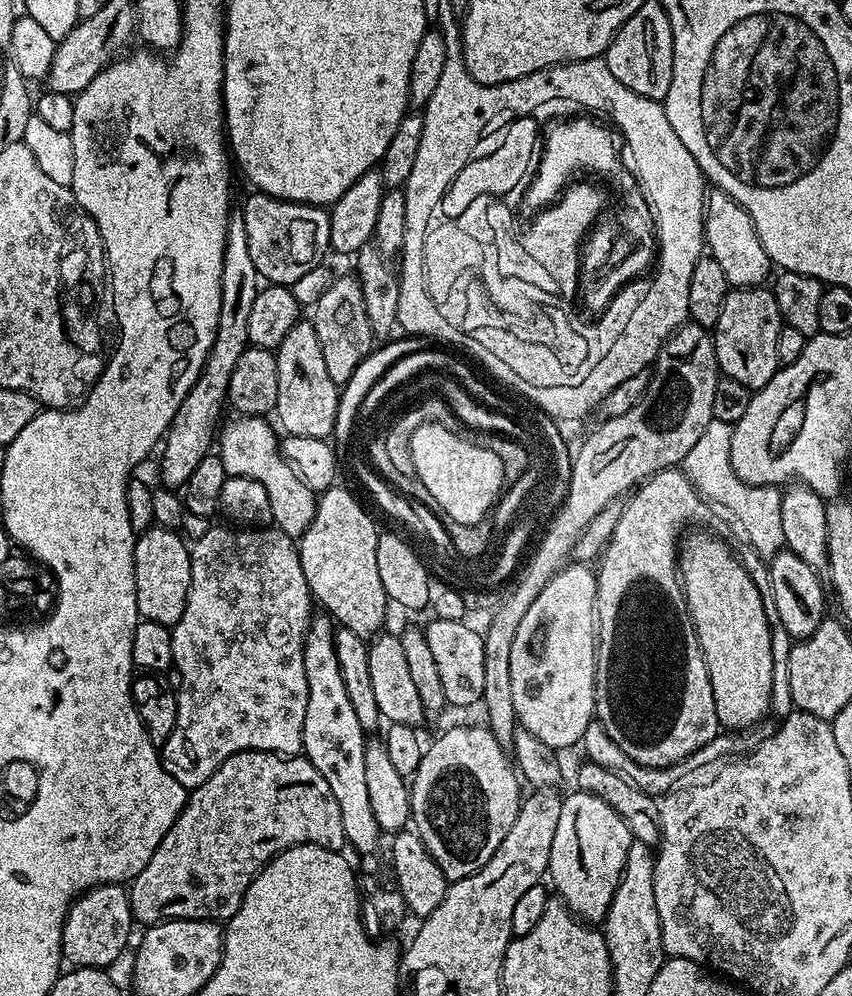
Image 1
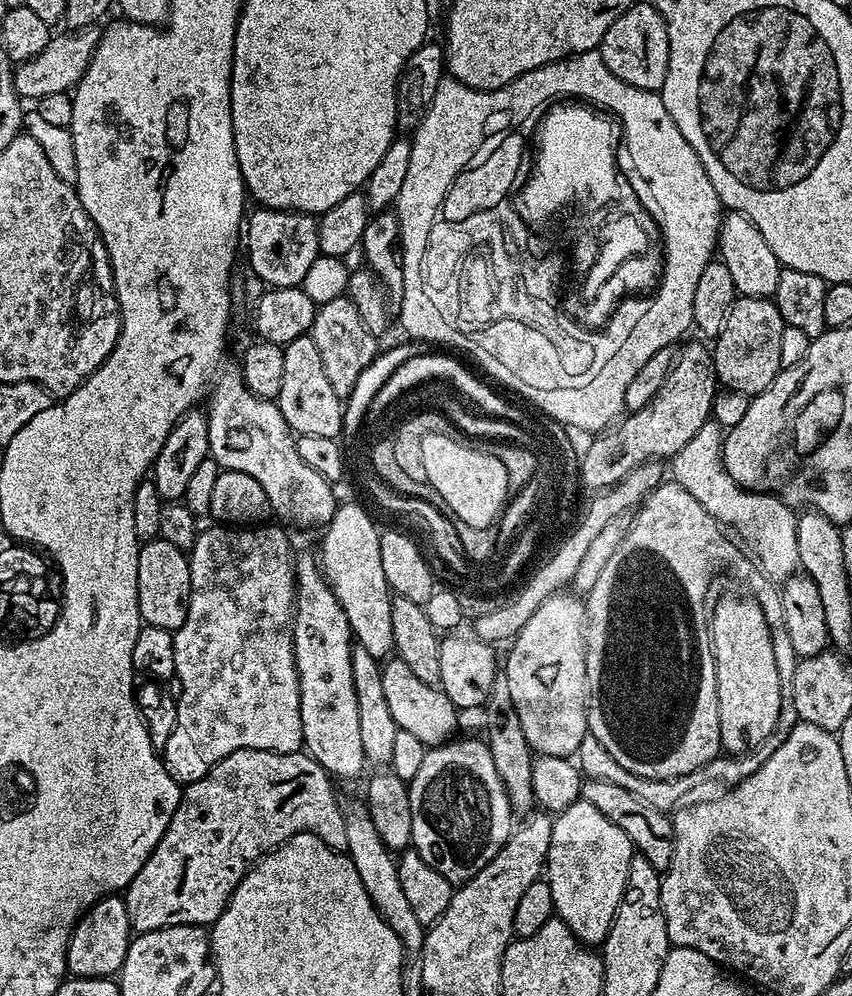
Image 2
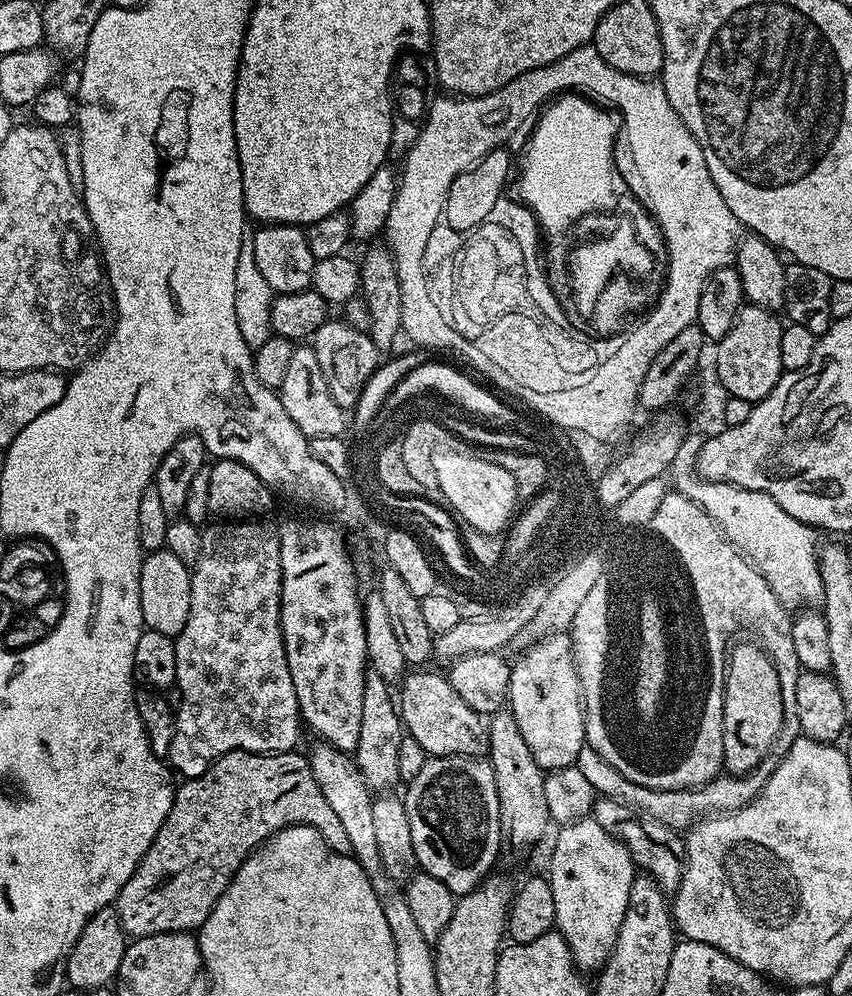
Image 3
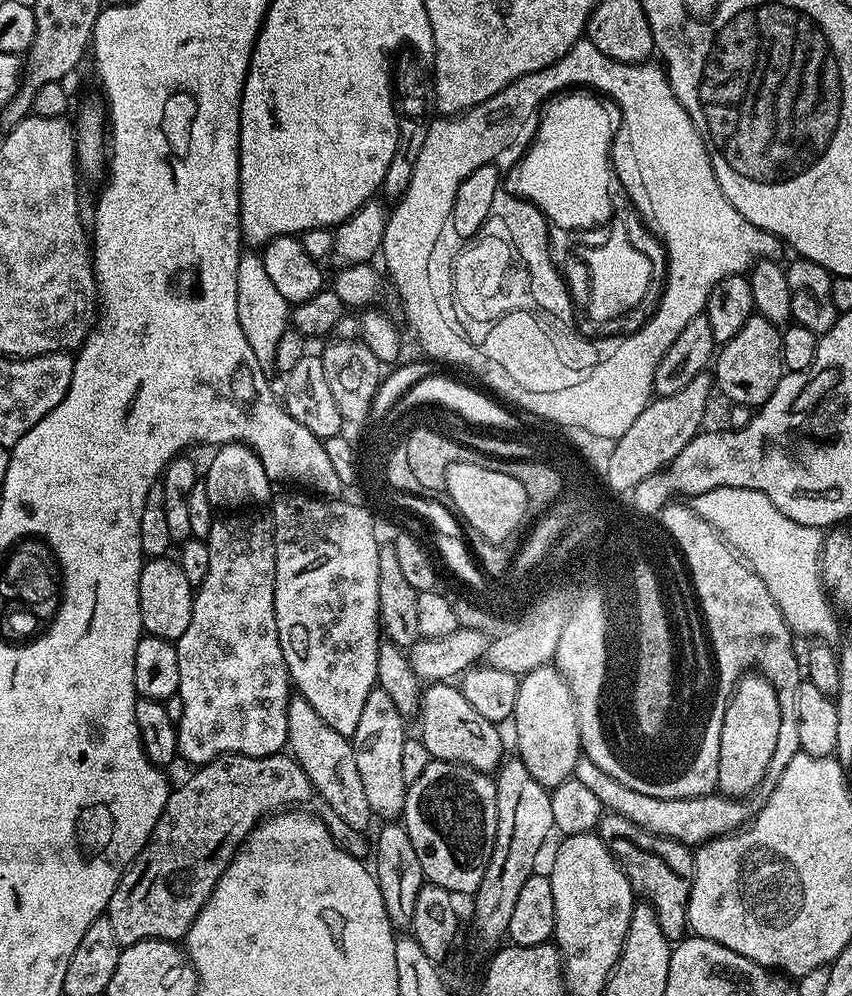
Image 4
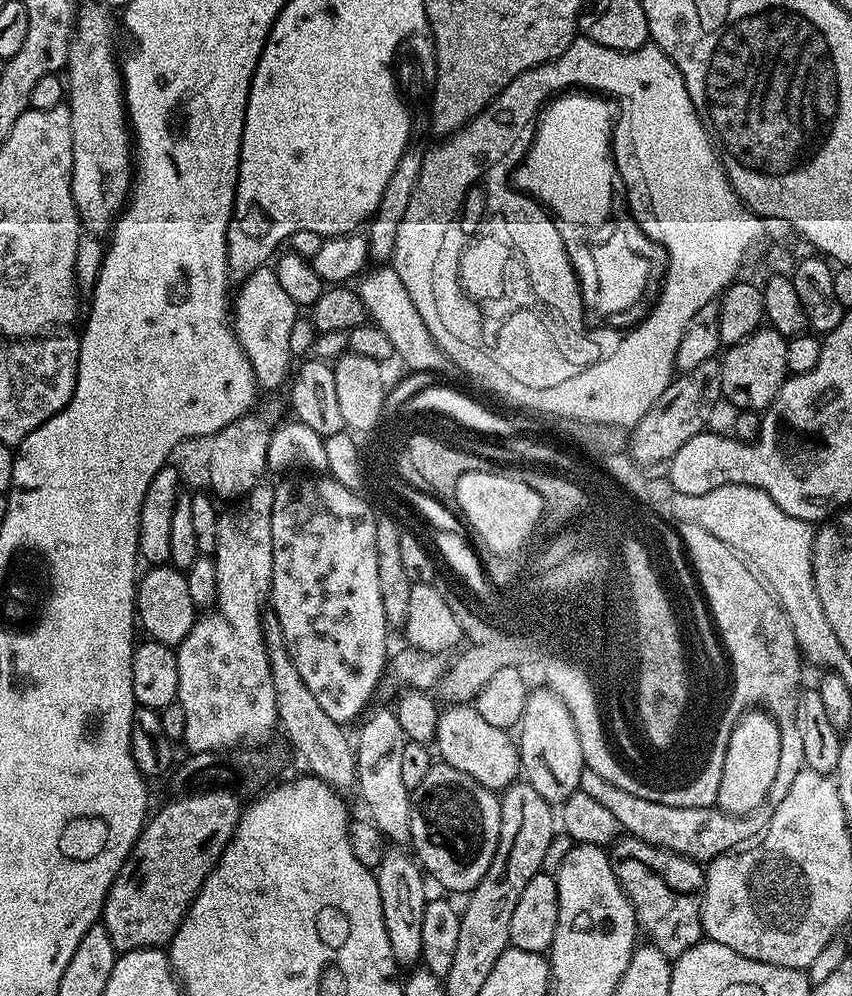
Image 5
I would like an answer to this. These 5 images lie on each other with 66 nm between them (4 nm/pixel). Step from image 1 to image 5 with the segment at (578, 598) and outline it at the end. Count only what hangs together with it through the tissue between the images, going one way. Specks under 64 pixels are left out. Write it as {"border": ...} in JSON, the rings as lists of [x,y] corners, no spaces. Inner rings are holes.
{"border":[[[551,687],[533,688],[528,693],[526,710],[518,725],[518,747],[520,749],[520,770],[523,779],[546,802],[559,806],[580,791],[580,779],[584,769],[582,746],[578,746],[578,734],[574,730],[572,715],[563,696]]]}

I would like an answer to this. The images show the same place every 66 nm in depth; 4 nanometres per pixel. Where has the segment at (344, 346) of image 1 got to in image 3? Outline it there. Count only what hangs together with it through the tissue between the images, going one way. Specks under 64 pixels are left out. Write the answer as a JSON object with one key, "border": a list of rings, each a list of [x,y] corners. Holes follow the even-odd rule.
{"border":[[[329,318],[310,337],[310,347],[318,354],[318,367],[326,377],[326,386],[330,389],[334,402],[338,402],[338,406],[345,410],[355,409],[363,387],[382,363],[382,353],[374,346],[368,333],[354,330],[354,326],[342,318]]]}

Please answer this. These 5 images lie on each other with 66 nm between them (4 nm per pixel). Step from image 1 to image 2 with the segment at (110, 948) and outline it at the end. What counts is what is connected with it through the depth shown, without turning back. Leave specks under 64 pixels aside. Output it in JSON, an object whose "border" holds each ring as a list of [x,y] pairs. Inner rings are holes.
{"border":[[[119,895],[107,896],[89,908],[74,926],[72,937],[68,943],[68,972],[76,978],[112,978],[117,975],[126,962],[126,950],[130,946],[134,933],[130,914],[126,914],[126,906]]]}

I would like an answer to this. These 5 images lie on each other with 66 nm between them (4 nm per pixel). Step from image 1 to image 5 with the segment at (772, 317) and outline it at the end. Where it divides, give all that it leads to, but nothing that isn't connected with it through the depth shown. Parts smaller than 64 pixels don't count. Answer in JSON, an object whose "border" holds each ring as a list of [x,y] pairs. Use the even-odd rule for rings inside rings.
{"border":[[[762,326],[742,342],[731,345],[719,361],[723,399],[746,412],[760,414],[767,410],[790,375],[786,366],[787,345],[785,336],[778,334],[778,330],[771,326]]]}

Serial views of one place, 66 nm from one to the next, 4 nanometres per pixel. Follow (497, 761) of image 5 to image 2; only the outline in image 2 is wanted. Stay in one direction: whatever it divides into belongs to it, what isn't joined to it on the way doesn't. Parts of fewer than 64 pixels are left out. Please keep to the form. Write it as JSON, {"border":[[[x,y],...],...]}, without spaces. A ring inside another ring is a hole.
{"border":[[[398,658],[383,661],[380,673],[382,690],[386,693],[386,702],[390,705],[390,714],[394,714],[397,728],[416,735],[426,746],[447,744],[457,735],[458,710],[452,705],[450,698],[446,698],[444,691],[414,678],[414,674],[410,674],[410,666],[406,666],[406,662]]]}

